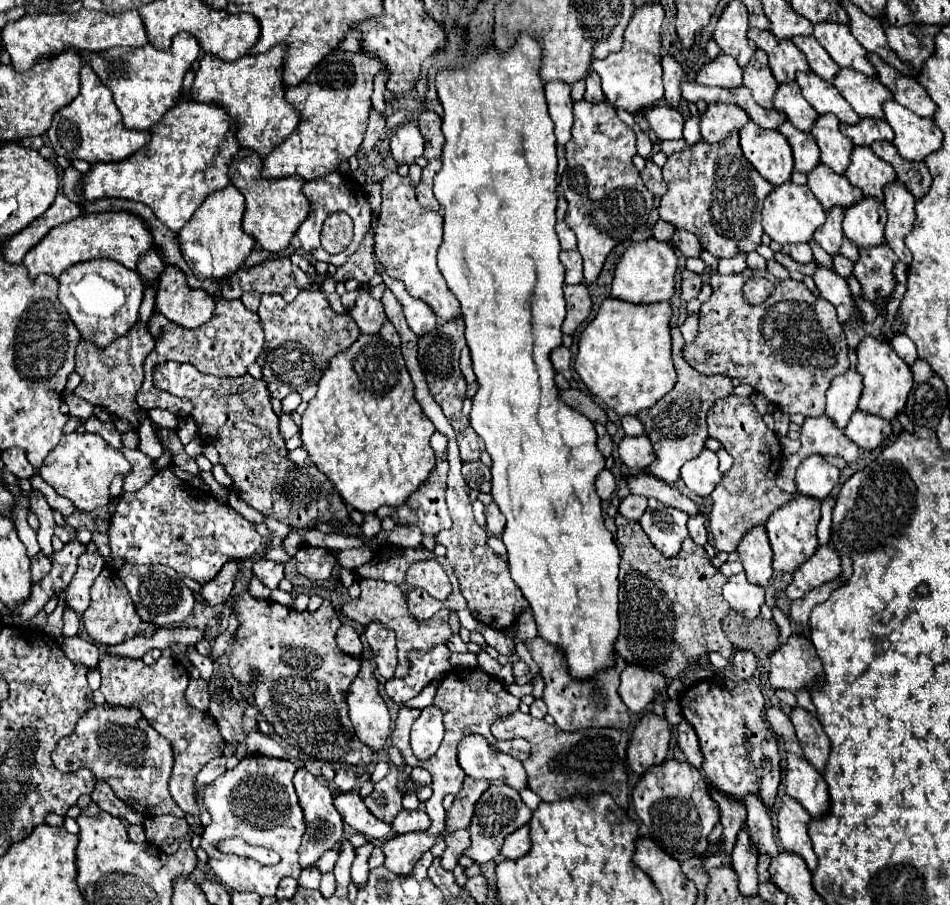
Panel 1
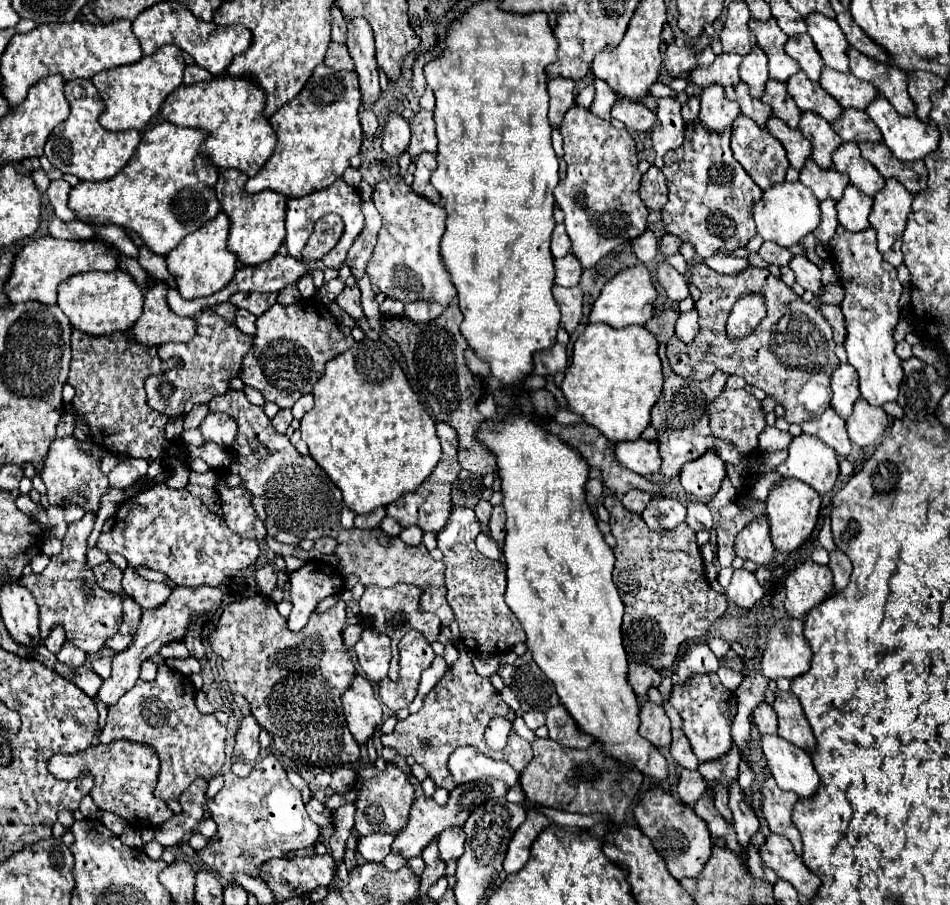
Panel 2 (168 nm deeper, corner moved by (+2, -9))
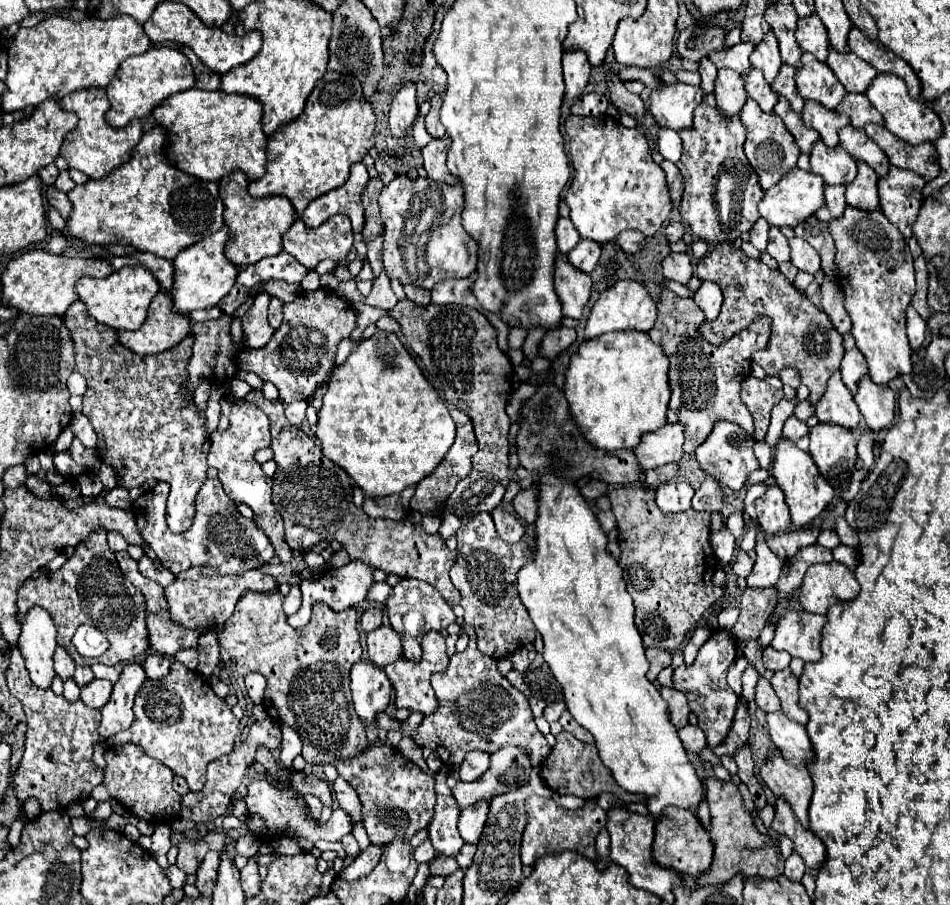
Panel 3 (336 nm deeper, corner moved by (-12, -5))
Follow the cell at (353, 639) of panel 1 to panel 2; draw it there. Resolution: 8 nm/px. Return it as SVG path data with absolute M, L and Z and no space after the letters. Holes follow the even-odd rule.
M351 624L351 626L347 626L347 628L343 630L343 642L345 642L345 646L347 646L347 648L353 648L353 646L357 644L361 632L363 632L363 628L361 628L359 624Z

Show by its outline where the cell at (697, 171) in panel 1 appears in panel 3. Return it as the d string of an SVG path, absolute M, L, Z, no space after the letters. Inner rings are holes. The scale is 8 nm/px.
M707 94L695 108L693 126L679 134L683 140L683 154L677 168L685 180L681 216L691 234L705 242L721 242L749 232L759 218L757 204L763 198L763 190L743 152L745 128L739 116L723 116L717 110L715 96Z

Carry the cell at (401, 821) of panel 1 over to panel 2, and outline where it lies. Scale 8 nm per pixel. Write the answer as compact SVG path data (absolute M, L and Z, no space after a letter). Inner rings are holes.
M369 834L359 838L357 852L369 860L369 862L383 862L385 856L391 852L391 842L395 836L385 836L385 834Z

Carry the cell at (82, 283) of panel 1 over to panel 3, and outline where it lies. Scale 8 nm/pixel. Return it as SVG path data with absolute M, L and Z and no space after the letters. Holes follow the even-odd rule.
M125 266L119 272L113 272L107 278L81 278L75 284L75 290L79 298L87 304L89 314L101 322L107 324L115 330L137 330L145 318L147 318L147 308L153 300L153 296L159 292L159 282L155 276L143 268L143 266Z

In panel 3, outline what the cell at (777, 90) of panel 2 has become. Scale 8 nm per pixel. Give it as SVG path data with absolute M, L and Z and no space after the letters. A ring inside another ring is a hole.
M783 64L777 78L773 80L771 88L779 94L779 96L785 96L789 102L791 102L791 108L795 112L801 112L803 110L803 98L799 96L797 88L795 88L795 68Z

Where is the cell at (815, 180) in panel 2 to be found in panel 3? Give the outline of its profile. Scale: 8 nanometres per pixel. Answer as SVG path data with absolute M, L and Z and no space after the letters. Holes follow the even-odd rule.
M823 140L813 144L809 154L811 158L811 172L823 176L825 184L843 184L847 186L857 174L857 162L843 152L843 148L827 148Z

